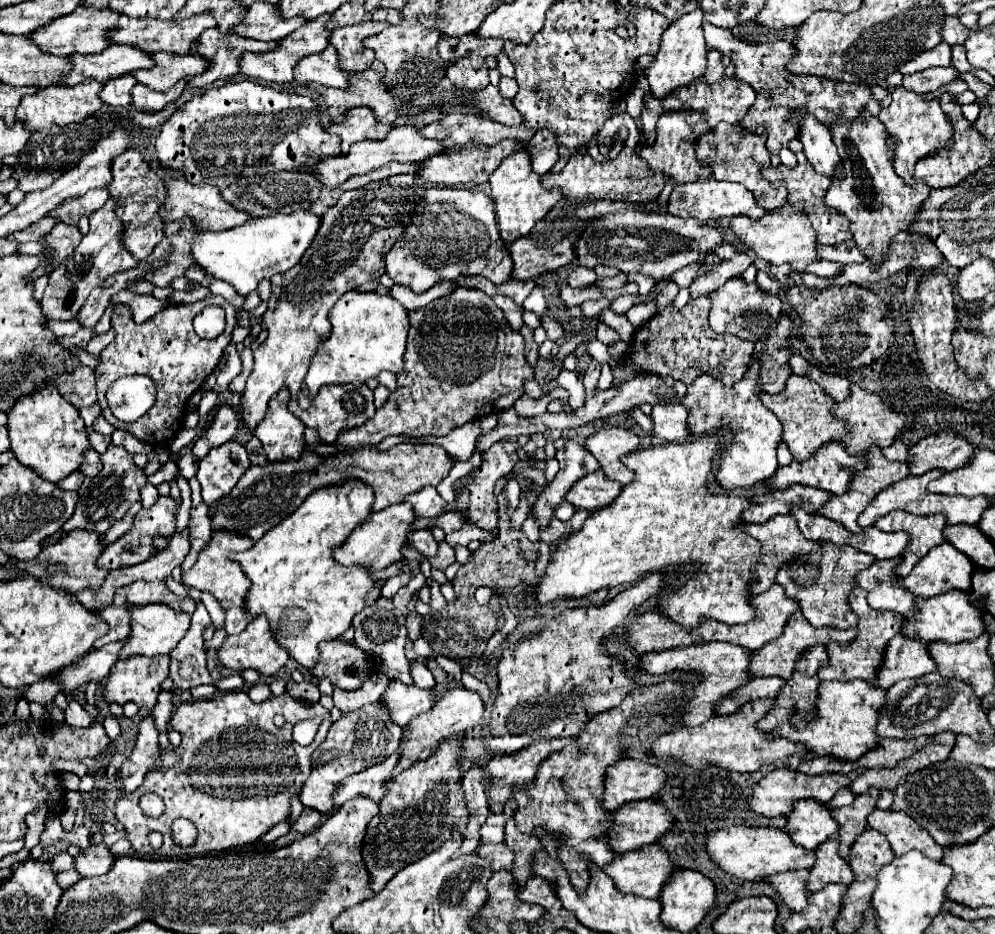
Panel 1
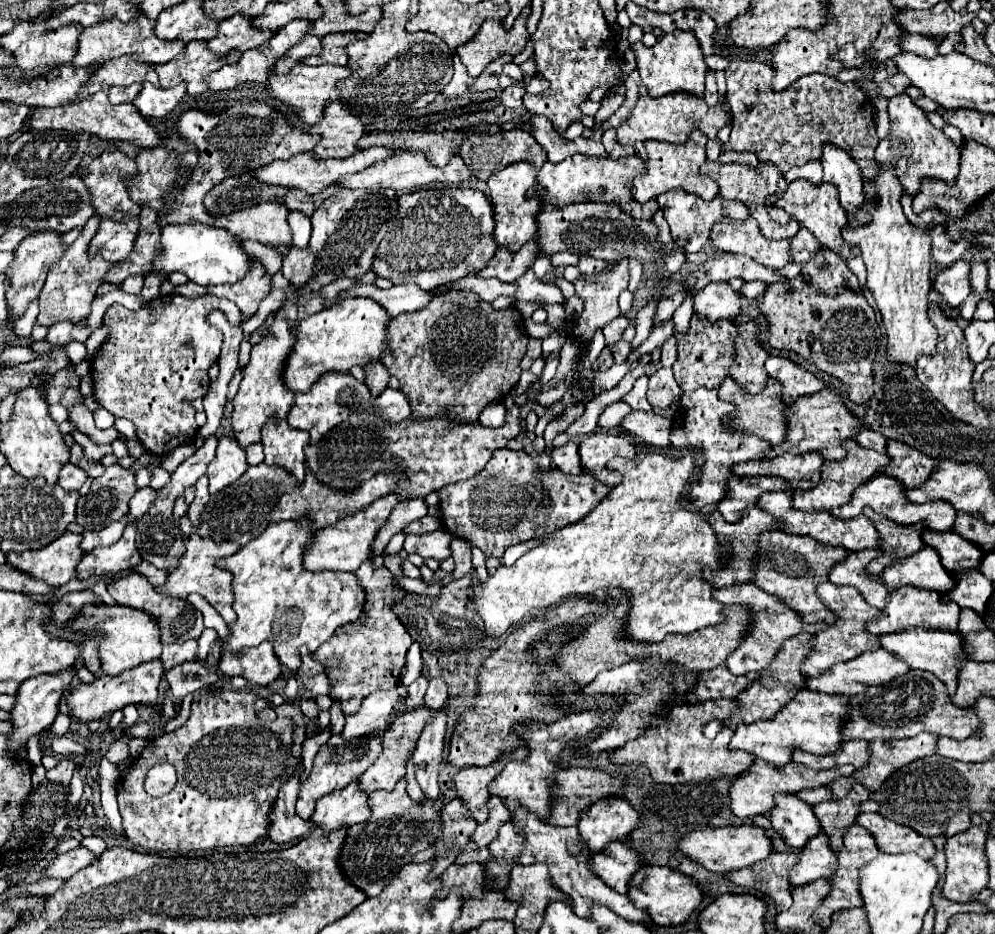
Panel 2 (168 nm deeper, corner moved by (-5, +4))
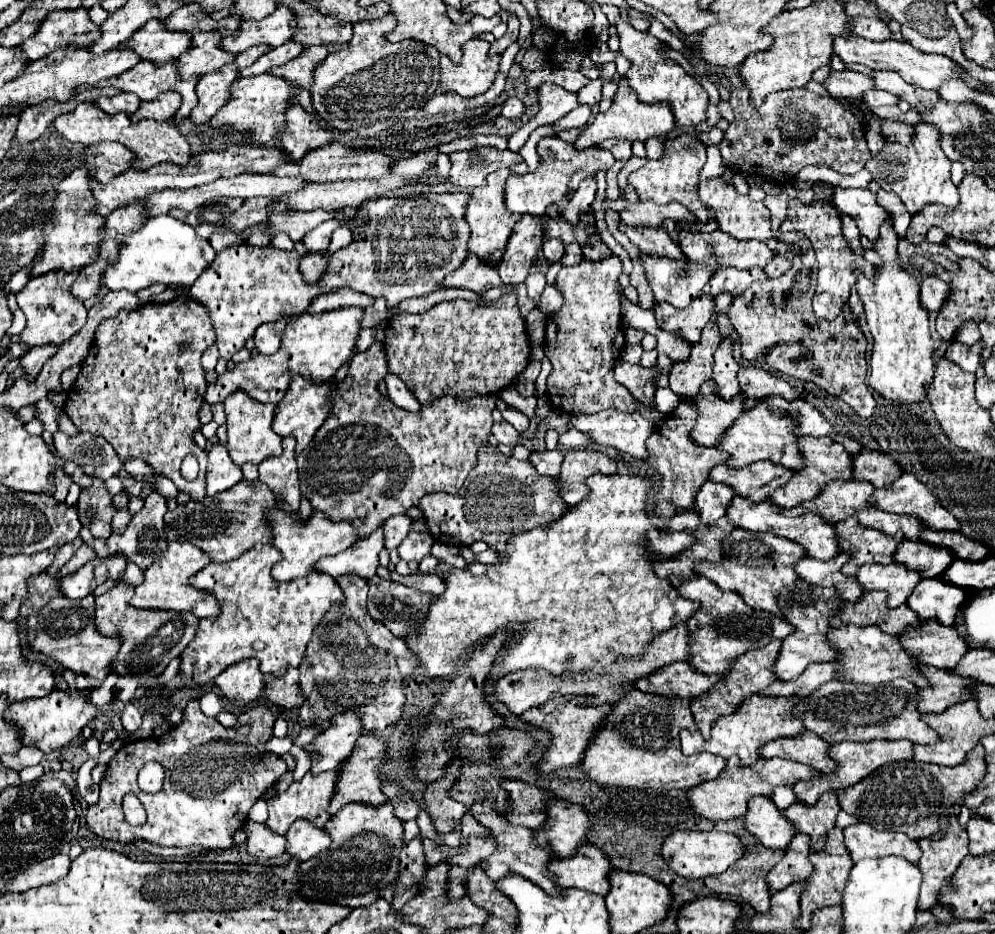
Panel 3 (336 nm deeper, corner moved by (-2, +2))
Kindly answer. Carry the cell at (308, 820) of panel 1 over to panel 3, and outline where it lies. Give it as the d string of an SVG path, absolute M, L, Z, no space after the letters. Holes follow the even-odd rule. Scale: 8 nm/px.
M248 820L246 836L246 848L256 858L272 858L282 854L286 848L286 836L270 832L270 826L266 822Z

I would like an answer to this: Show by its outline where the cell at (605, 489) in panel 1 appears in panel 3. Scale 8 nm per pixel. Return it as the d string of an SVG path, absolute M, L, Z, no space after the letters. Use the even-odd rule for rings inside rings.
M486 444L478 450L478 464L474 472L466 478L466 484L458 490L458 494L446 494L446 492L436 492L430 496L424 496L420 500L420 510L424 512L424 520L430 528L430 534L434 536L436 542L448 544L448 546L470 546L476 540L484 540L492 550L504 552L508 538L528 532L536 526L550 526L558 522L568 506L562 500L562 484L552 478L552 476L540 476L534 472L536 468L528 460L516 460L512 456L504 456L498 448Z

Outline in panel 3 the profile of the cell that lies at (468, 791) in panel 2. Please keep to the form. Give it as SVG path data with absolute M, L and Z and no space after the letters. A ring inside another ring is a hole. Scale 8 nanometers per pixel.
M454 762L448 766L448 774L444 778L428 784L424 794L424 808L432 816L434 828L442 834L452 832L454 828L460 828L462 824L460 820L468 810L466 804L460 804L450 796L450 790L454 786L454 780L458 780L458 776L460 776L458 762Z

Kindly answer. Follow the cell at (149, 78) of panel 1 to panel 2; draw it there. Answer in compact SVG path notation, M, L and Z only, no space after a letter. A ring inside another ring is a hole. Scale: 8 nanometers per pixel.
M117 58L103 66L99 66L99 72L93 72L87 80L87 84L81 88L81 94L77 100L83 100L85 96L91 96L99 92L101 88L109 86L131 86L133 82L151 82L153 86L159 86L157 74L153 66L139 64L133 58Z

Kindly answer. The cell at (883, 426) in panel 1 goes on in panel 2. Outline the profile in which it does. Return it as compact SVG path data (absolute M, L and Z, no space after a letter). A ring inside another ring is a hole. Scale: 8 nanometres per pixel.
M831 388L819 390L817 394L809 394L809 398L797 398L787 406L785 418L789 418L789 430L785 434L785 442L773 446L769 458L777 458L785 452L807 454L811 450L817 450L819 454L823 454L825 460L841 460L847 454L841 442L853 436L857 430L865 428L853 414L849 414L849 410L843 408L839 396Z

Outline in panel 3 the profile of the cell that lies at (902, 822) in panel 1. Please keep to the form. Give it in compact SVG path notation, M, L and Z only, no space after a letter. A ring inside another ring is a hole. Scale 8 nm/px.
M858 822L844 828L844 844L852 854L852 860L862 858L884 858L884 856L902 856L910 862L918 862L922 850L916 840L904 836L902 832L880 832L870 828L870 824Z

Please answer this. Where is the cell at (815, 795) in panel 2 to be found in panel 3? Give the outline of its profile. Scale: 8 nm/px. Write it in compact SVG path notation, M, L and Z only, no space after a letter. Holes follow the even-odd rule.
M778 786L778 788L770 794L770 798L772 798L772 801L780 808L780 810L784 810L786 809L786 806L794 804L798 796L794 794L792 788L788 788L788 786Z

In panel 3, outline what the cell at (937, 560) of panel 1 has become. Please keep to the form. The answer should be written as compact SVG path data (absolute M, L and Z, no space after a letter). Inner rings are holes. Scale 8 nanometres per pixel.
M866 564L856 574L858 582L864 590L886 590L890 608L904 604L914 586L920 582L920 574L916 570L908 570L904 564Z

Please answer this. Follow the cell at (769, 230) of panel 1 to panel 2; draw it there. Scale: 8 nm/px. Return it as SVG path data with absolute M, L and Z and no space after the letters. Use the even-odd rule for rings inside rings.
M747 218L741 222L721 220L709 232L709 240L715 250L745 254L755 262L761 262L763 266L769 266L773 270L789 264L791 240L781 240L781 242L767 240L759 232L755 218Z

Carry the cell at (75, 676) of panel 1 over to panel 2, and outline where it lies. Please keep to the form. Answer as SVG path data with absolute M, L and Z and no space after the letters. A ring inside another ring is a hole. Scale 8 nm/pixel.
M75 668L65 670L61 674L43 674L43 676L35 676L29 678L25 682L21 682L19 690L17 690L17 702L13 706L11 714L11 724L13 724L13 732L9 734L9 742L7 742L7 752L15 754L27 746L27 740L39 732L43 732L45 728L49 728L55 720L55 716L59 714L59 700L65 696L65 692L69 690L71 678L75 676Z

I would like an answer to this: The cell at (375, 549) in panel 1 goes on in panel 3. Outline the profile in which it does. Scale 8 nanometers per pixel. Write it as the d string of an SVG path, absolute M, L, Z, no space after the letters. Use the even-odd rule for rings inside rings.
M278 512L278 516L274 516L274 542L272 544L282 552L284 558L272 568L272 576L282 582L302 578L310 572L316 572L316 562L322 556L344 552L356 540L358 536L356 536L356 526L352 520L334 522L324 512L314 512L314 516L306 524L302 524L302 528L298 528L298 524L290 524L288 516L282 516L282 512Z

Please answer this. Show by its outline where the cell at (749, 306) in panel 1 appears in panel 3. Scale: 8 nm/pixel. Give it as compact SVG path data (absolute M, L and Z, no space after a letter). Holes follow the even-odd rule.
M704 294L700 298L694 298L690 306L686 308L670 308L670 304L656 304L654 314L658 320L658 326L670 334L682 332L690 344L700 340L700 332L710 322L710 316L714 314L714 298L710 294Z

